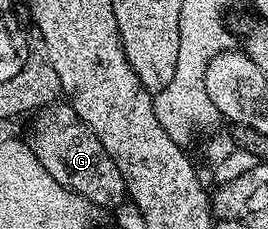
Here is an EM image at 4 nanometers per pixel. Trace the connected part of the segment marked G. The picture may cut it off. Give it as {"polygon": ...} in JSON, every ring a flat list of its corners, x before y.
{"polygon":[[59,101,42,108,32,119,35,120,31,123,31,132,25,135,26,142,37,158,50,161,47,172,53,181,57,181,57,185,65,185,65,189,85,197,99,209,115,207,119,202,124,202,127,186,121,177,121,169,117,169,113,157,105,153,105,145,97,141,93,129,89,129,89,125,77,117,72,107]]}

